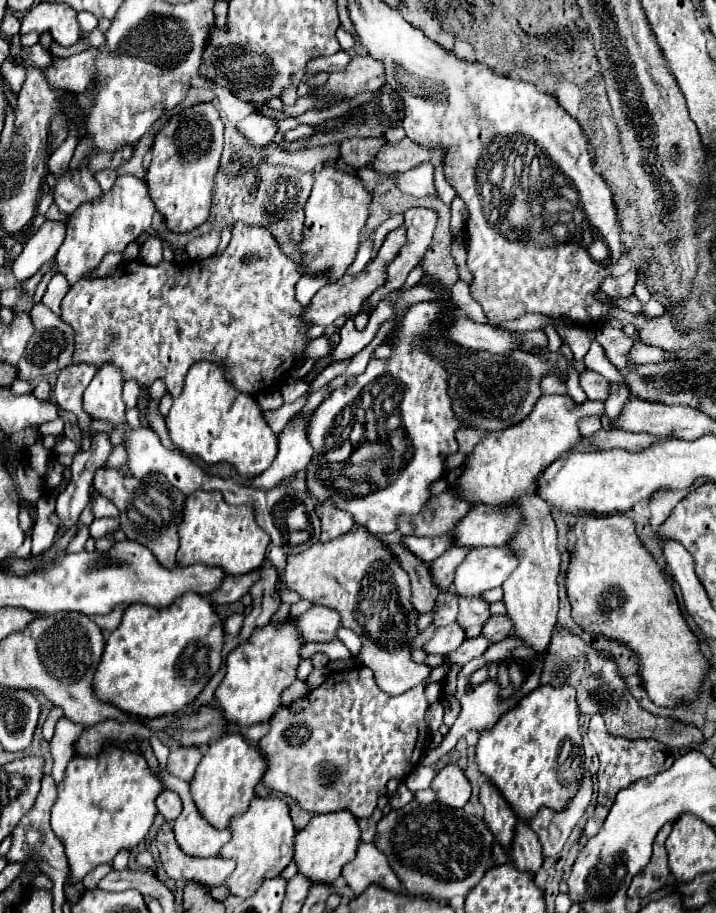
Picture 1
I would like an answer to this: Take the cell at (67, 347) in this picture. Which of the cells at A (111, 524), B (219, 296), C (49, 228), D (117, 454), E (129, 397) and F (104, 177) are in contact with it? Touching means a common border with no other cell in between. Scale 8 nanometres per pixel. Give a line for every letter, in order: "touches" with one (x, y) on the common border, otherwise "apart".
A: apart
B: touches (74, 336)
C: apart
D: apart
E: apart
F: apart

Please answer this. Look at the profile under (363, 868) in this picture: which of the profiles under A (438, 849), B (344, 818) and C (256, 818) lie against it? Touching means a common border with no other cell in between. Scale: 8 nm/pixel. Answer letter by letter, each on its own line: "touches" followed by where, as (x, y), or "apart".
A: touches (389, 865)
B: touches (349, 860)
C: apart

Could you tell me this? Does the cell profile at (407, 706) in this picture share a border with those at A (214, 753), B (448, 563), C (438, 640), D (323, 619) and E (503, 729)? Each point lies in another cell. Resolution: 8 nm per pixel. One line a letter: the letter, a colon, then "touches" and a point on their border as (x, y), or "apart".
A: touches (265, 761)
B: apart
C: apart
D: apart
E: apart

